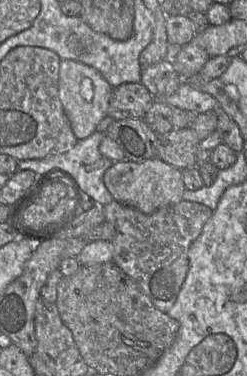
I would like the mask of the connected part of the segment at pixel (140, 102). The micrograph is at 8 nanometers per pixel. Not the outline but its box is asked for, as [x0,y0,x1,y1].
[108,83,156,120]

